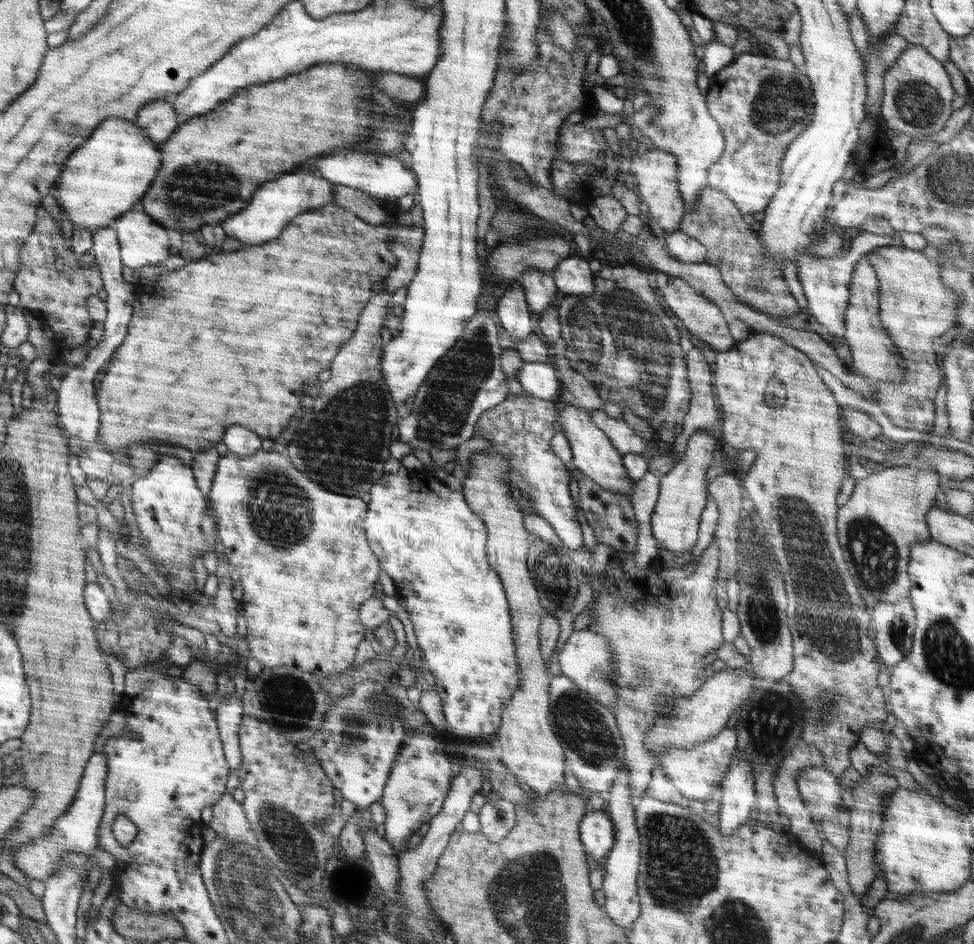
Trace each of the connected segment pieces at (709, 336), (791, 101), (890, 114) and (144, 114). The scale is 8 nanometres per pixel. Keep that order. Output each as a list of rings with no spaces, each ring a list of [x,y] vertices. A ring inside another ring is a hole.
[[[657,272],[656,284],[657,291],[664,296],[668,308],[674,312],[686,326],[686,328],[695,334],[699,339],[710,344],[716,351],[730,350],[735,343],[734,338],[728,330],[728,325],[724,316],[716,304],[708,300],[704,295],[694,291],[686,281],[680,278],[669,276],[668,274]]]
[[[761,52],[740,53],[733,59],[732,63],[725,66],[720,72],[717,72],[710,78],[709,89],[705,94],[706,106],[710,116],[712,116],[712,118],[719,124],[725,140],[725,145],[723,153],[718,157],[718,160],[715,160],[708,167],[707,184],[712,188],[725,192],[732,199],[732,202],[734,202],[742,214],[754,214],[754,212],[763,211],[772,200],[774,194],[776,194],[779,187],[779,178],[781,178],[780,163],[783,154],[787,151],[790,144],[794,142],[794,139],[797,136],[800,136],[802,132],[806,130],[806,127],[810,126],[810,123],[812,122],[814,106],[812,92],[811,82],[809,81],[804,68],[798,68],[788,59],[784,60],[777,58],[776,56],[768,57],[761,54]]]
[[[910,46],[885,71],[884,96],[880,107],[883,120],[889,128],[903,132],[913,139],[922,139],[944,128],[953,113],[952,100],[956,93],[943,62],[930,55],[924,47]]]
[[[172,98],[156,99],[146,103],[133,121],[144,129],[153,143],[160,144],[171,138],[180,125]]]

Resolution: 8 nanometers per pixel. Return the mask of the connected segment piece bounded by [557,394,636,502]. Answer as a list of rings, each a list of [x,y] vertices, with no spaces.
[[[561,394],[557,400],[559,402],[559,417],[557,420],[561,424],[560,430],[570,443],[574,466],[588,478],[594,479],[595,483],[602,485],[602,488],[625,494],[631,502],[636,482],[627,475],[623,465],[623,457],[614,448],[611,440],[604,434],[604,431],[592,422],[591,414],[578,406],[568,396]]]

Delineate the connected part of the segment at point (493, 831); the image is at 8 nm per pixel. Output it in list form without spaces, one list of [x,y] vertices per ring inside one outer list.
[[[503,799],[486,802],[478,816],[480,816],[480,832],[483,834],[483,839],[492,844],[501,843],[514,828],[517,819],[515,805]]]

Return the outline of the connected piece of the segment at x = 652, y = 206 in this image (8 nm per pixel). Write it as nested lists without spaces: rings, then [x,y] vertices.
[[[652,149],[636,158],[631,165],[631,172],[636,176],[639,198],[646,202],[649,216],[664,231],[679,230],[679,224],[686,211],[685,202],[678,186],[677,160],[671,152],[662,149]]]

